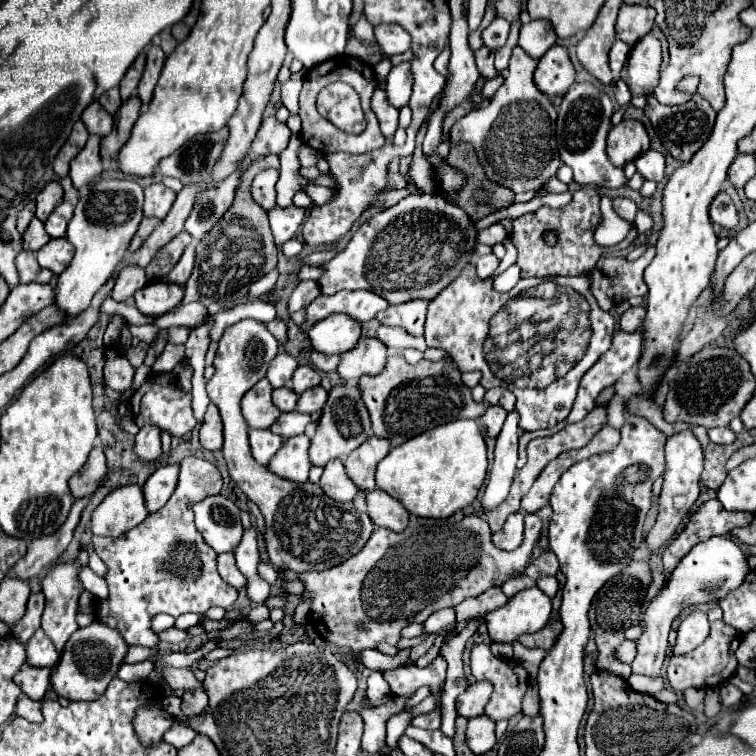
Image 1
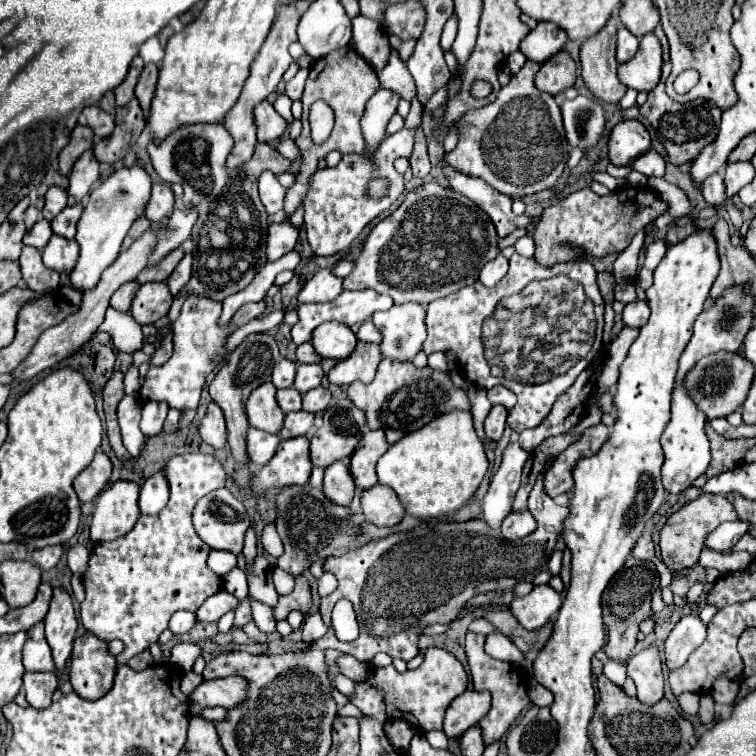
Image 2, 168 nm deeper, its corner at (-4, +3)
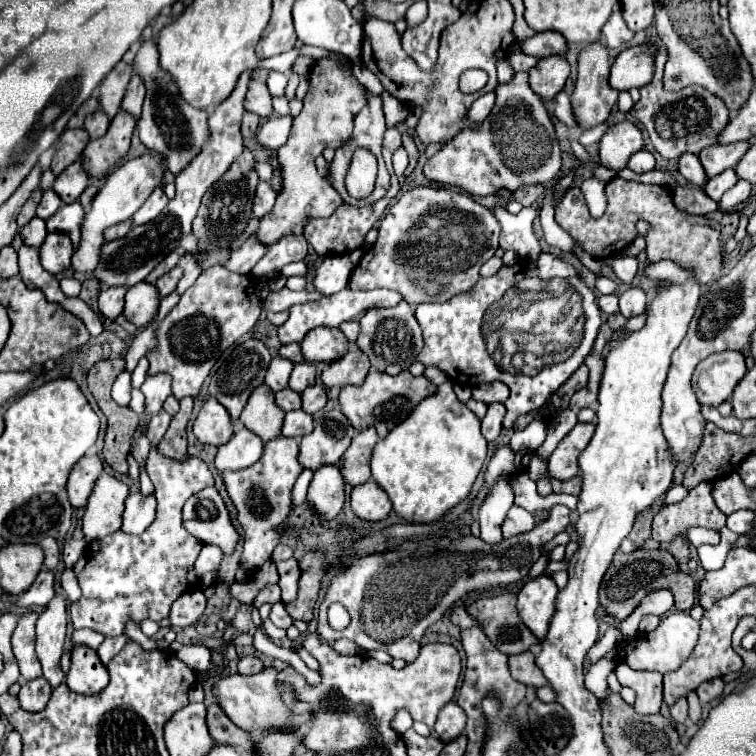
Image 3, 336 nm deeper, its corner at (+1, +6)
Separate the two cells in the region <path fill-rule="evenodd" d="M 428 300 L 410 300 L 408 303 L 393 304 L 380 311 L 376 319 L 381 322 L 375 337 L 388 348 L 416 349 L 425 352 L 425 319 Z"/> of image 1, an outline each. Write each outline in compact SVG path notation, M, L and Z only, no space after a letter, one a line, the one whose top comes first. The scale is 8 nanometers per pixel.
M417 299L393 304L380 311L376 319L385 326L402 327L409 335L423 336L428 303L428 300Z
M382 325L378 328L376 338L384 342L388 348L400 348L405 349L416 349L420 352L425 352L427 344L423 336L409 335L408 331L405 331L402 327L391 327Z

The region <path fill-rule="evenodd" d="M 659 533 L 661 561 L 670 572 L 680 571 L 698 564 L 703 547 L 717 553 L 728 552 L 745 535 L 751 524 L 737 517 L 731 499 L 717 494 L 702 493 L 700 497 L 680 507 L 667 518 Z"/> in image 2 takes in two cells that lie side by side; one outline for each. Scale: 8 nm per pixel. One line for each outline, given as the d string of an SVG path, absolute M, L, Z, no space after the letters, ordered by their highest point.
M702 493L700 497L680 507L676 513L668 517L666 524L659 533L661 561L667 565L670 572L680 571L698 564L705 541L712 531L720 524L738 519L731 499L717 494Z
M739 518L736 521L722 523L712 533L709 533L705 547L717 553L726 553L749 529L751 529L751 524Z

